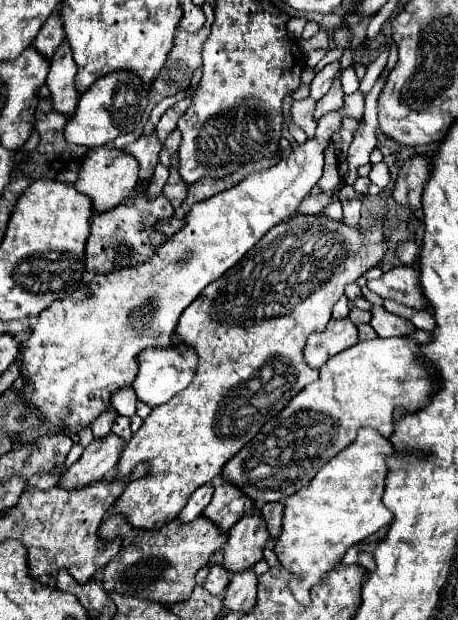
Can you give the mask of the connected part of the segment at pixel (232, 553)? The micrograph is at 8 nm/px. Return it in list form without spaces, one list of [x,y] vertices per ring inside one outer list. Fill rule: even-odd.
[[[254,505],[252,511],[228,531],[228,535],[228,543],[222,547],[222,565],[226,569],[238,573],[262,561],[262,551],[270,535],[258,505]]]

